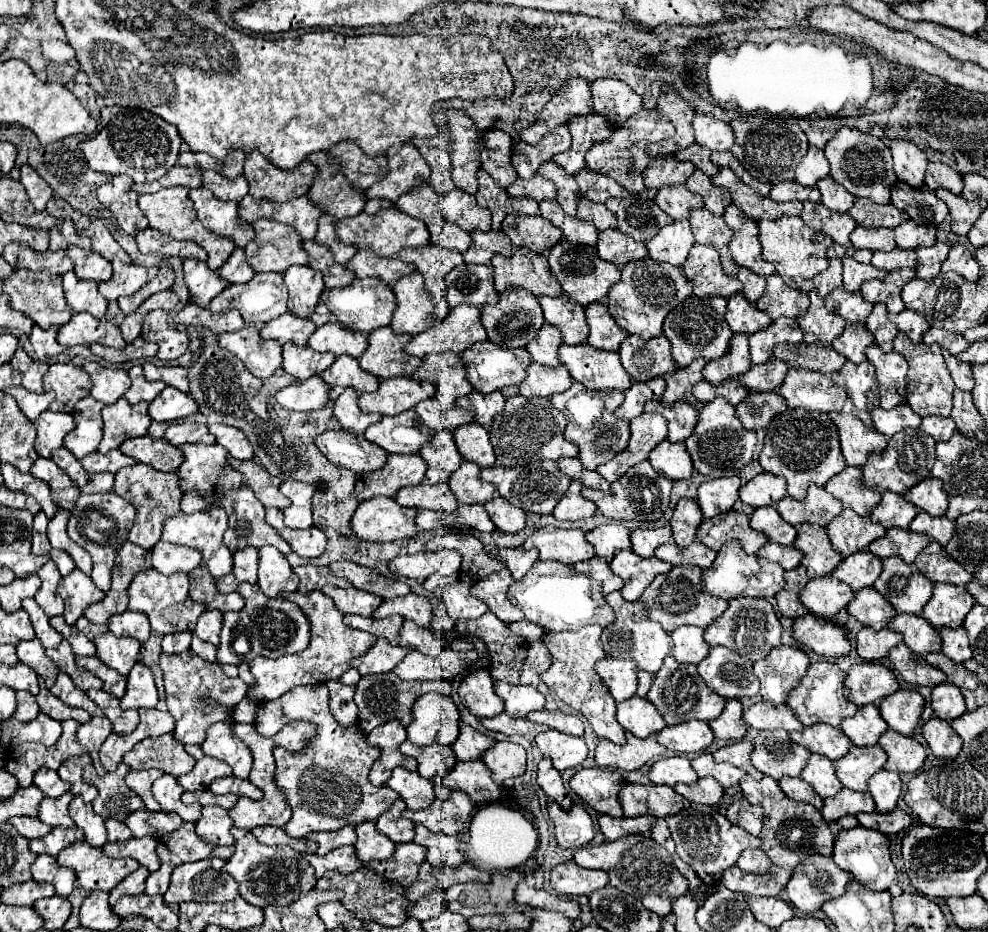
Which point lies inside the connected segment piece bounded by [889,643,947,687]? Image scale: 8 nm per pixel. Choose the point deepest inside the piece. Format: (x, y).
(914, 670)

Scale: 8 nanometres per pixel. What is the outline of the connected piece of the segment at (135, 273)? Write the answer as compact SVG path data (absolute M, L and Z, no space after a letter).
M121 261L113 263L113 277L107 283L99 283L99 293L107 301L115 301L119 297L127 297L137 293L143 285L157 277L157 267L141 267L141 265L123 265Z

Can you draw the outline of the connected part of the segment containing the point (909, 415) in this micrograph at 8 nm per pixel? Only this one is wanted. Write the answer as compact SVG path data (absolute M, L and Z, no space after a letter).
M899 405L895 411L875 409L871 413L871 419L873 419L875 429L885 437L893 437L895 433L899 433L907 427L919 427L921 425L921 417L917 413L913 413L909 405Z

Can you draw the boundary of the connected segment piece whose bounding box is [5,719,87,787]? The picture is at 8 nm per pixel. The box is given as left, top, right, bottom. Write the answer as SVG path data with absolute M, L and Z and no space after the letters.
M73 719L63 721L63 735L53 747L45 745L19 745L11 751L5 769L19 781L19 787L33 785L33 775L39 767L47 769L59 769L67 757L79 757L87 753L75 739L79 723Z

